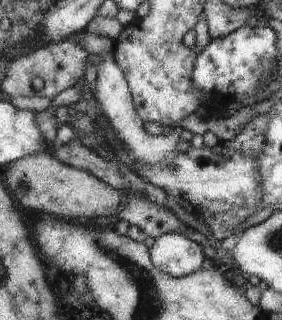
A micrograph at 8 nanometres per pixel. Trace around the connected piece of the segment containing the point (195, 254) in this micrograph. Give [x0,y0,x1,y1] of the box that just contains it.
[149,232,205,278]

